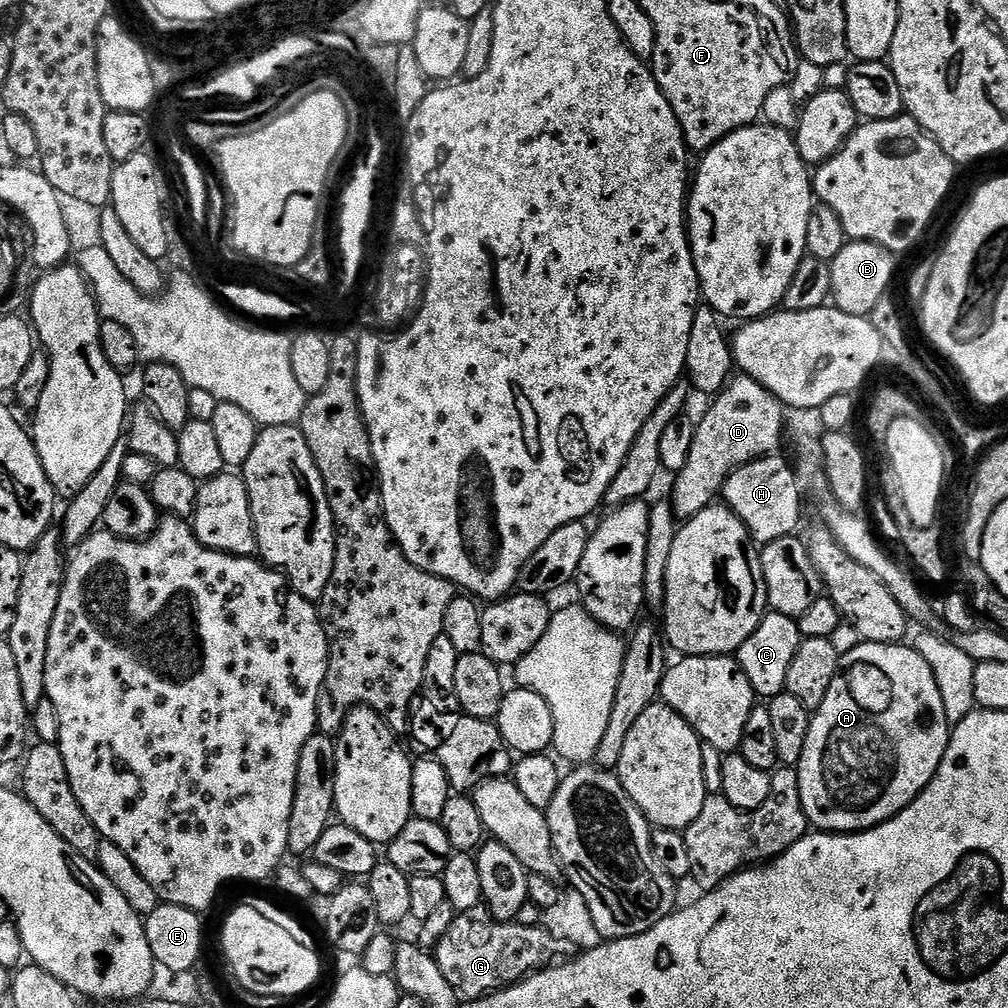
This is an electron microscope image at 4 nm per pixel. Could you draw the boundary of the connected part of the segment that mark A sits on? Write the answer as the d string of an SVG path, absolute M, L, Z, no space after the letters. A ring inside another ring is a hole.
M901 642L898 644L869 644L857 643L857 648L845 651L840 658L840 670L836 673L834 682L830 682L830 691L826 694L822 706L818 706L816 712L811 713L812 721L810 730L806 734L806 746L802 750L802 758L798 765L800 774L800 797L804 813L809 825L821 832L834 832L837 834L855 834L864 832L867 828L877 828L887 820L893 818L908 807L920 792L934 778L938 766L948 749L948 737L950 735L950 723L946 712L943 710L942 696L939 694L938 683L935 681L934 670L927 665L926 659L916 652L912 646Z

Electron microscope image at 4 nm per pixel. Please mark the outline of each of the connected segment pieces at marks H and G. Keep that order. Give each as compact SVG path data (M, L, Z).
M780 454L763 456L761 460L750 462L728 475L722 489L722 500L735 512L739 520L748 528L748 535L757 545L763 546L783 536L793 535L800 524L800 492L796 489L796 476L792 468Z
M484 906L453 915L450 930L442 934L434 949L434 955L438 962L438 970L442 970L442 978L450 982L450 986L461 1001L475 1002L484 996L491 996L494 992L503 992L504 989L512 987L527 976L533 976L535 972L543 972L544 969L553 967L557 961L569 955L569 944L558 941L543 926L535 924L535 928L532 924L520 923L499 923L492 919Z

